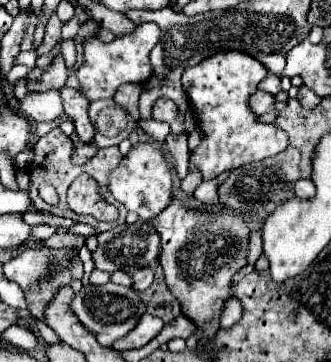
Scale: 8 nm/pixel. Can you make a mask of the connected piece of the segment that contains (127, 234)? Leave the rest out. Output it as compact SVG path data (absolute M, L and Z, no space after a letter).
M137 220L133 226L129 224L115 226L109 232L97 234L97 238L99 238L99 246L93 252L93 262L95 262L95 268L99 270L107 270L107 272L123 270L131 274L137 268L153 266L155 260L159 258L159 234L151 226L147 226L145 220Z

